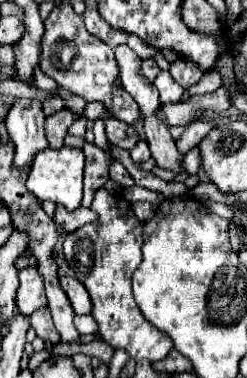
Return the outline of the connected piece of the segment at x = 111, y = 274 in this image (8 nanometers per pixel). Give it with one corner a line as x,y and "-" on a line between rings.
99,188
95,192
91,210
99,214
99,226
87,224
71,232
63,242
63,252
69,264
81,264
79,268
75,268
75,276
77,280
83,282
83,286
91,296
93,302
91,316
99,326
99,336
109,346
125,350
129,358
137,362
163,360
173,348
173,342
167,334
159,332
157,328
153,328
153,324
149,324
143,318
131,292
131,276
143,260
141,254
143,224
137,220
127,200
119,196
111,196
105,188

